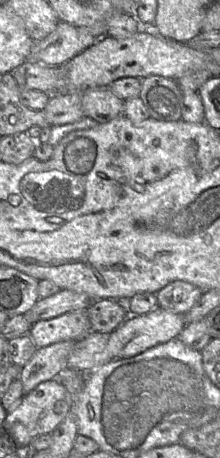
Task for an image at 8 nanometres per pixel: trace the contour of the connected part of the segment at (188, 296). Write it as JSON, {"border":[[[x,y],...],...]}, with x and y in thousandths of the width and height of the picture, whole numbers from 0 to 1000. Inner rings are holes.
{"border":[[[800,611],[709,642],[718,668],[786,683],[841,686],[914,648],[923,635],[836,611]]]}

